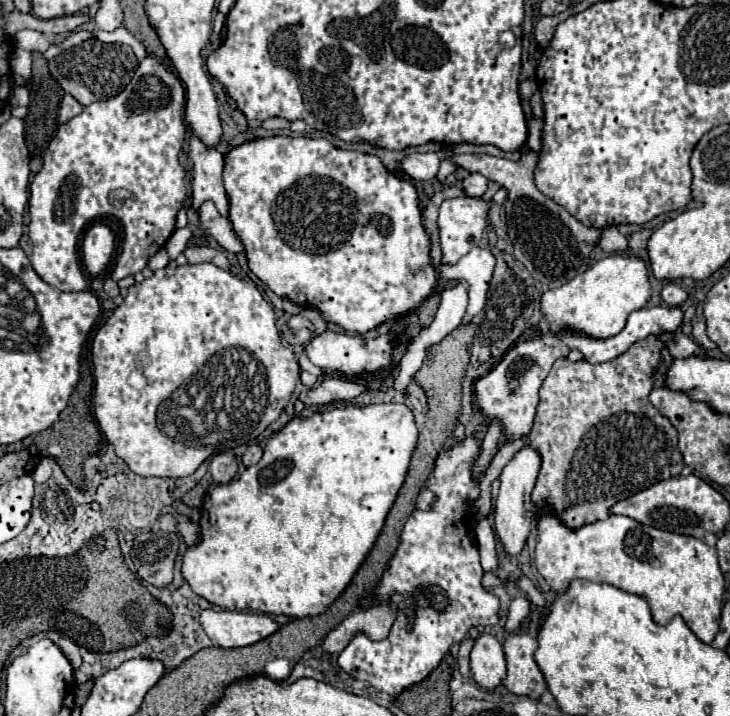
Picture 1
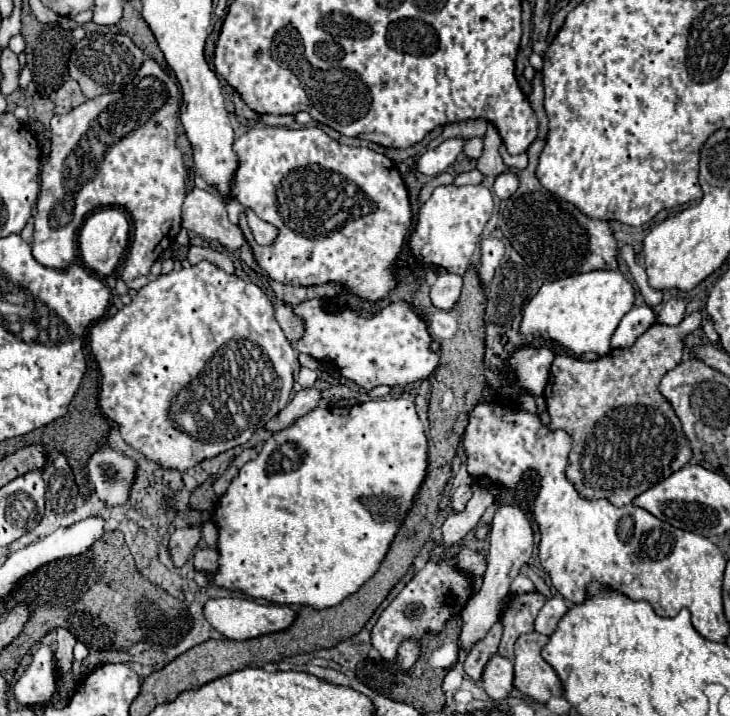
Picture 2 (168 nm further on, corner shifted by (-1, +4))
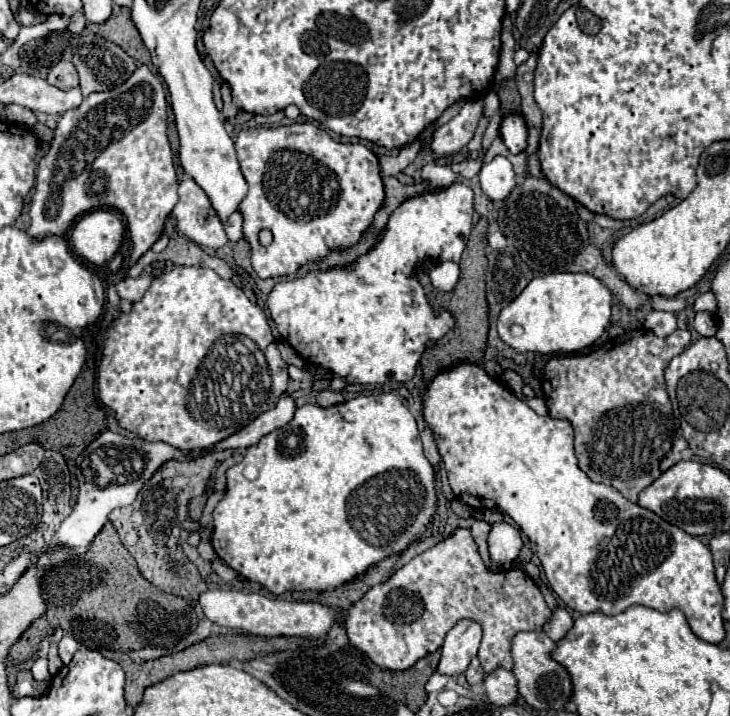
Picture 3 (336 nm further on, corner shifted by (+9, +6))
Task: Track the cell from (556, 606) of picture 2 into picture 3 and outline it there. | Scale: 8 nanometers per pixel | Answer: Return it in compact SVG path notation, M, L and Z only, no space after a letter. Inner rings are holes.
M561 606L561 608L557 608L555 612L553 612L553 618L551 618L551 622L545 626L545 632L547 632L547 636L551 638L551 640L561 640L569 630L571 630L571 626L573 626L573 618L571 618L571 614Z

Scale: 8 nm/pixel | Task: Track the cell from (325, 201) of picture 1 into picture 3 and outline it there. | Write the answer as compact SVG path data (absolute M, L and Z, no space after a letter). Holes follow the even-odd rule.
M295 122L277 128L247 128L239 132L235 150L241 172L249 184L249 192L239 206L239 212L245 218L243 234L253 250L251 264L261 278L295 274L299 266L323 258L333 248L349 248L351 244L357 244L385 200L377 156L363 144L335 142L315 124ZM263 228L273 234L273 242L269 246L259 244L259 232Z

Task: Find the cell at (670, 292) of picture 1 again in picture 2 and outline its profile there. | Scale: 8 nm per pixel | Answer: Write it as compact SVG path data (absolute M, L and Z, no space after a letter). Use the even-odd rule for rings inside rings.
M671 298L663 304L661 312L657 314L657 322L675 326L683 320L683 316L685 316L685 302L681 298Z

